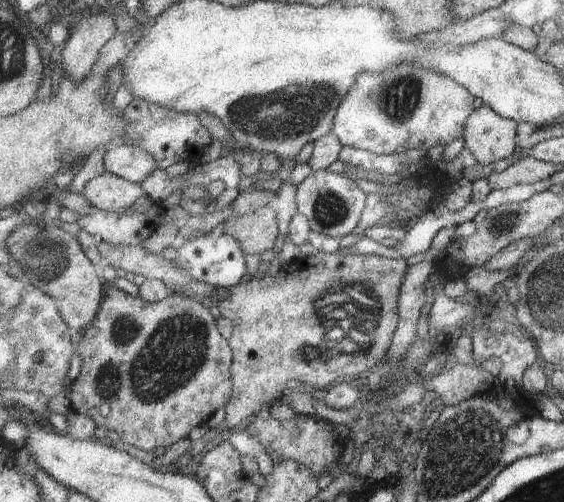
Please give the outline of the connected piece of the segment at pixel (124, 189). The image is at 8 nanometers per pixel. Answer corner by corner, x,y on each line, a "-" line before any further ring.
111,173
92,178
82,192
83,197
98,210
120,212
134,206
147,193
140,184
134,184

